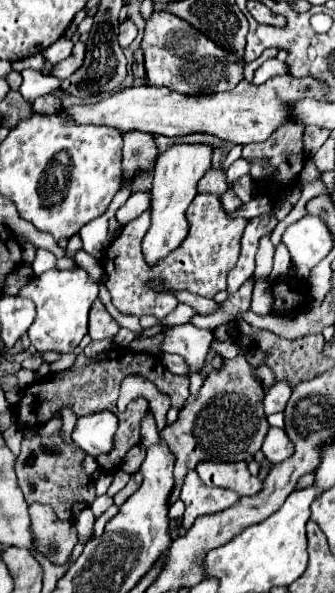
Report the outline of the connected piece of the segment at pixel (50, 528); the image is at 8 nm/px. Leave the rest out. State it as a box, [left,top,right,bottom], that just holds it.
[30,504,78,564]

